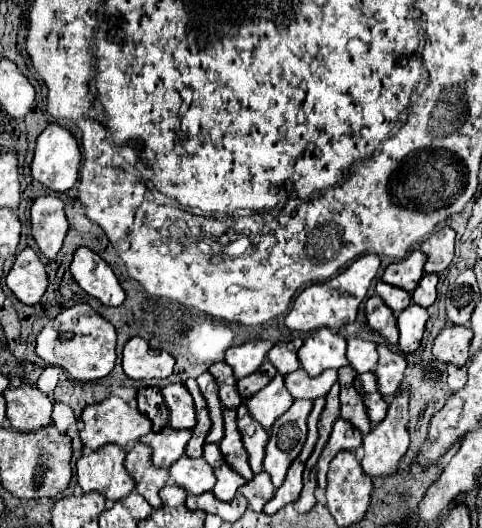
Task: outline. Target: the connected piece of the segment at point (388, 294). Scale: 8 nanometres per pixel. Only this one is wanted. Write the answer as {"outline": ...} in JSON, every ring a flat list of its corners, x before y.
{"outline":[[377,281,377,295,395,311,403,311,405,307,411,305,411,293,403,291,401,287,395,287,395,285,387,285,383,281]]}

